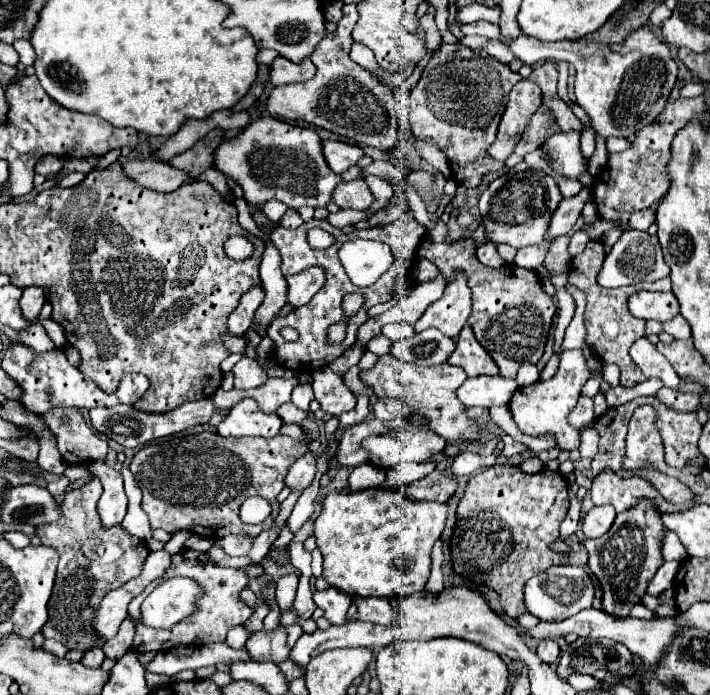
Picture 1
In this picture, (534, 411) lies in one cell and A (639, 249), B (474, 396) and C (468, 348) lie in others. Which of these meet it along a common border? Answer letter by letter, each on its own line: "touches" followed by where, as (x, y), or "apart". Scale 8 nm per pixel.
A: apart
B: touches (512, 395)
C: apart

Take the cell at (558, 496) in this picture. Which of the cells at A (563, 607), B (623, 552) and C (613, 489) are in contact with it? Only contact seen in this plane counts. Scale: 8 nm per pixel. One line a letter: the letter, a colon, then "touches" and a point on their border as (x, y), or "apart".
A: touches (540, 572)
B: touches (586, 552)
C: apart

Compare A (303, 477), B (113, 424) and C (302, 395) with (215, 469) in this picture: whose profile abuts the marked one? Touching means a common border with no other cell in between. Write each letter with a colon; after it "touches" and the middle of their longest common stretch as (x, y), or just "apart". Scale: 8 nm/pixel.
A: touches (290, 466)
B: touches (144, 445)
C: apart

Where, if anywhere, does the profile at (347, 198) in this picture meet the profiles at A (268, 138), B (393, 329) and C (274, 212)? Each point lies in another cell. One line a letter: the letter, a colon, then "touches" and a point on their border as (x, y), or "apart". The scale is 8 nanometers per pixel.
A: touches (334, 189)
B: apart
C: apart

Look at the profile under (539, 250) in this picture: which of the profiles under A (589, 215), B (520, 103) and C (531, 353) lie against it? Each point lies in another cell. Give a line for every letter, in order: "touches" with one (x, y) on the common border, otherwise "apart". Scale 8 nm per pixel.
A: apart
B: apart
C: touches (522, 267)

